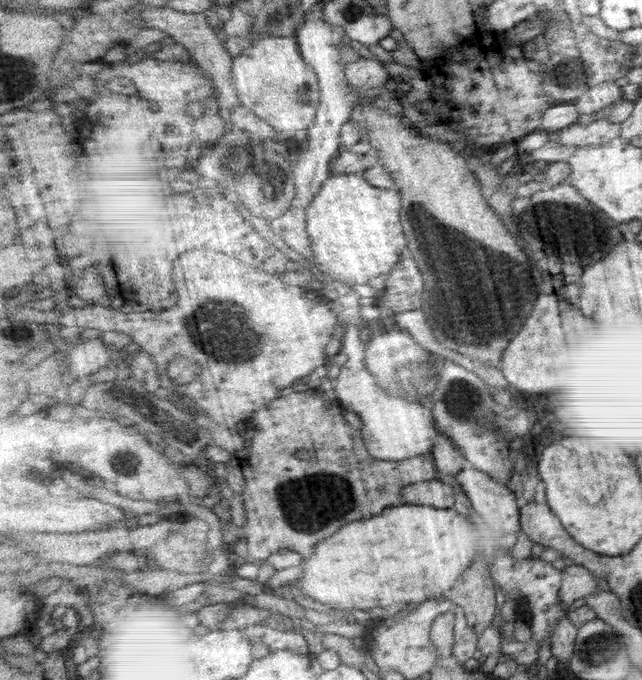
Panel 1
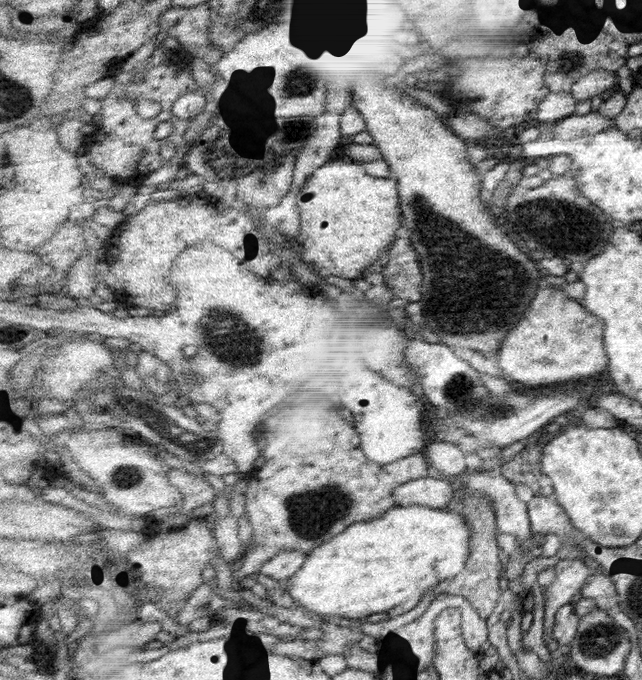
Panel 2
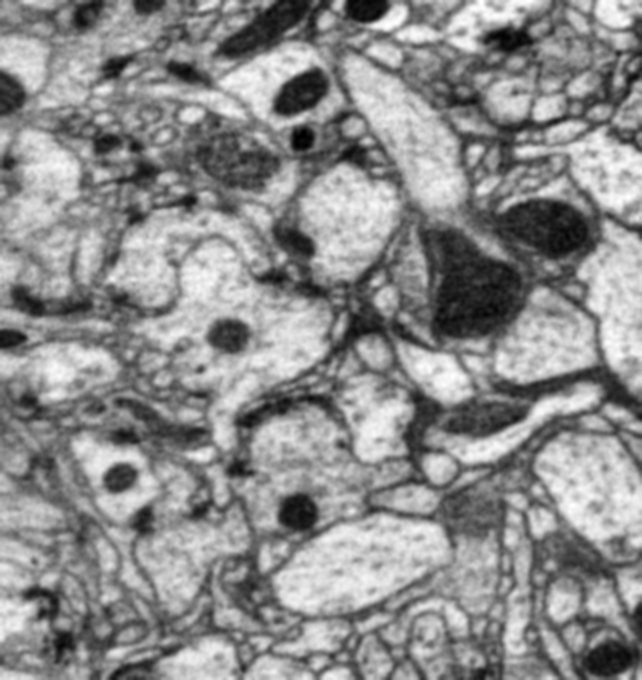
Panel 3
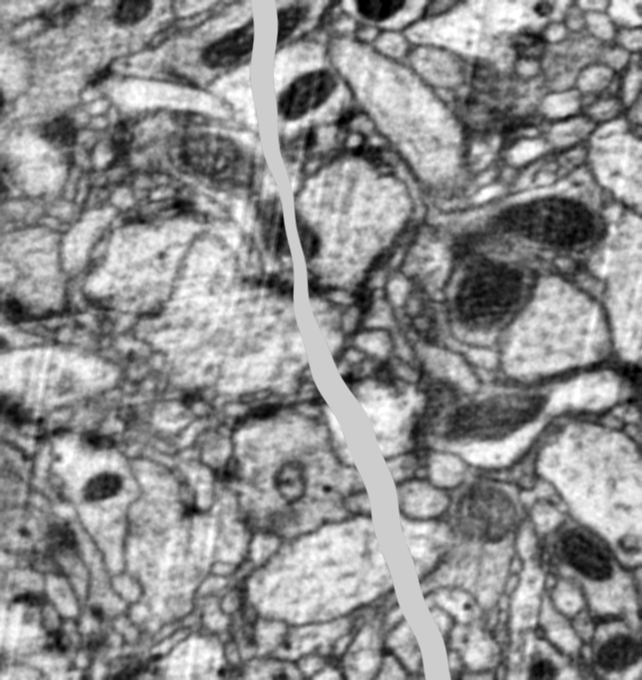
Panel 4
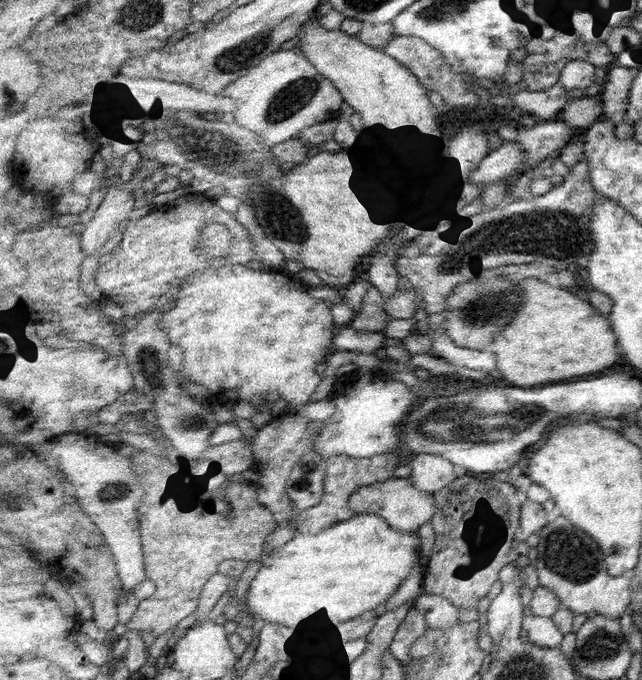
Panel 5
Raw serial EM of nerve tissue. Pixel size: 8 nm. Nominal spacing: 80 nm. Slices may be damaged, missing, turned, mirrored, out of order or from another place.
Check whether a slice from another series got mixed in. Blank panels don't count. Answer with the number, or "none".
none

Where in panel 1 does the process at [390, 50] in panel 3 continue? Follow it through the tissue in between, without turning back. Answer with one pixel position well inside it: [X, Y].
[369, 73]

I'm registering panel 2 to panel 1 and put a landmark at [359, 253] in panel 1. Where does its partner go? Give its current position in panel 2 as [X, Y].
[355, 244]

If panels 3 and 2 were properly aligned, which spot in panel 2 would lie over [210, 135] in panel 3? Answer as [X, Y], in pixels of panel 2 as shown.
[205, 127]

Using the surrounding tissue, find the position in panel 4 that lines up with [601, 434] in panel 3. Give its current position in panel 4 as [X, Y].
[610, 432]

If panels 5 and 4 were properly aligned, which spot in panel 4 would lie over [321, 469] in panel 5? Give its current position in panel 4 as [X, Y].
[305, 469]

